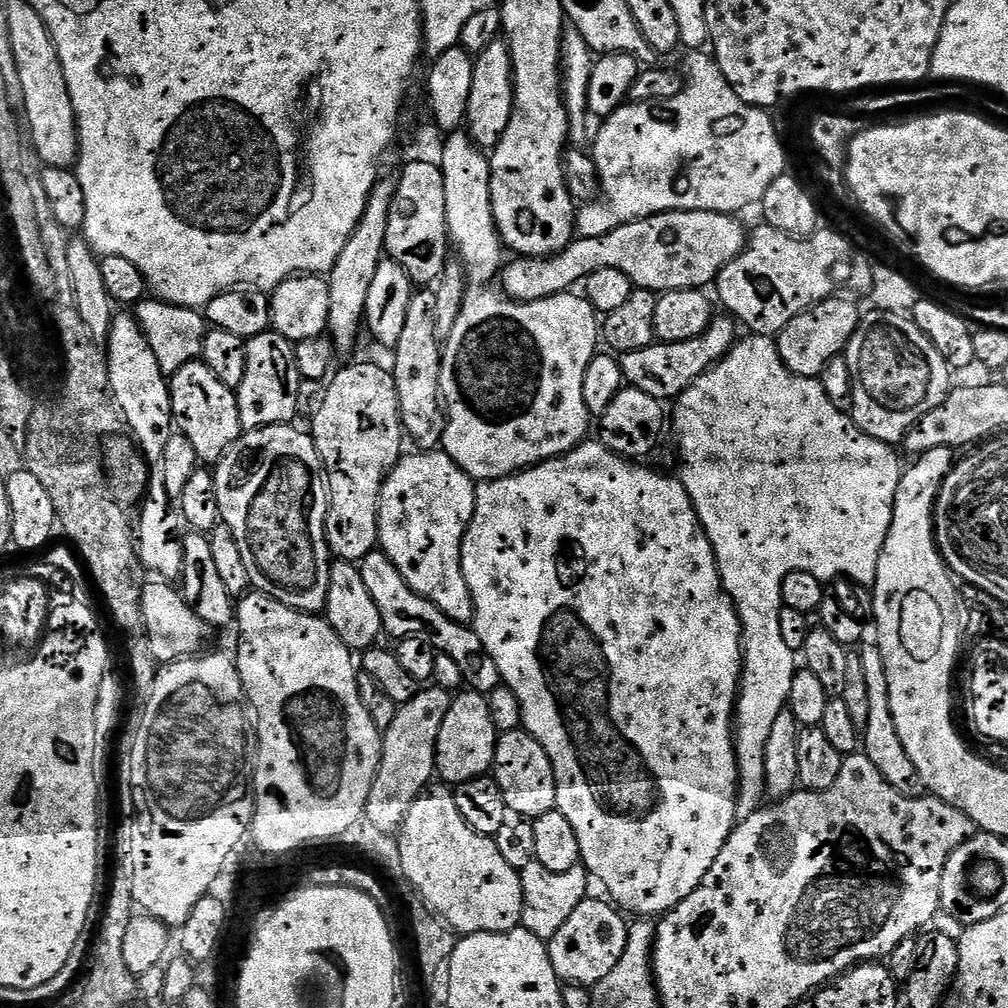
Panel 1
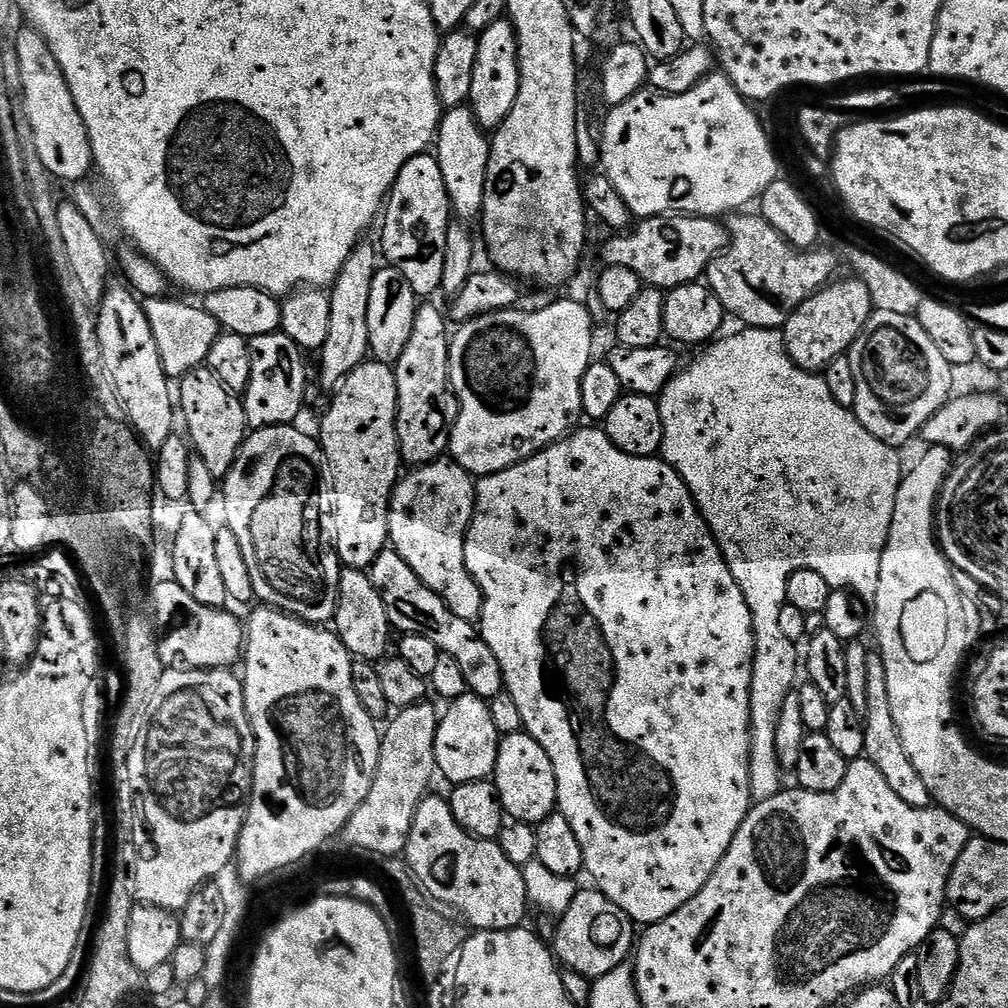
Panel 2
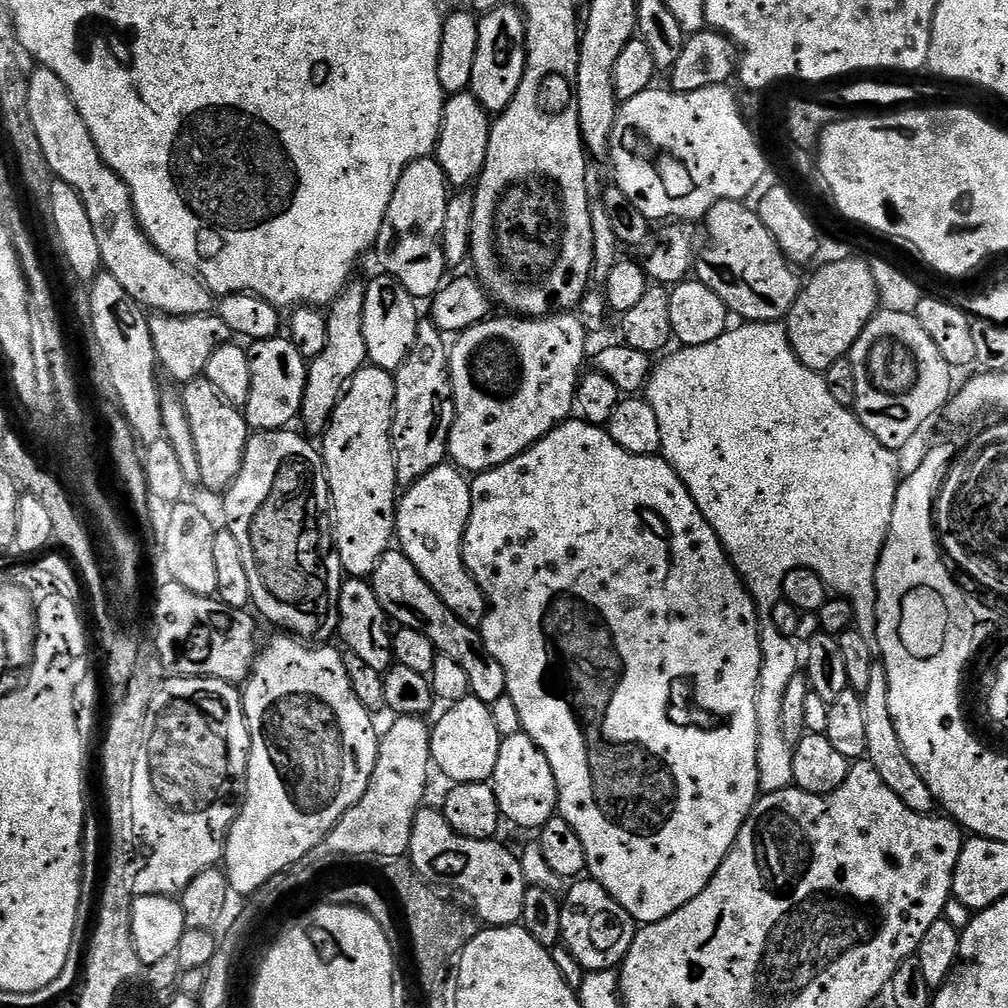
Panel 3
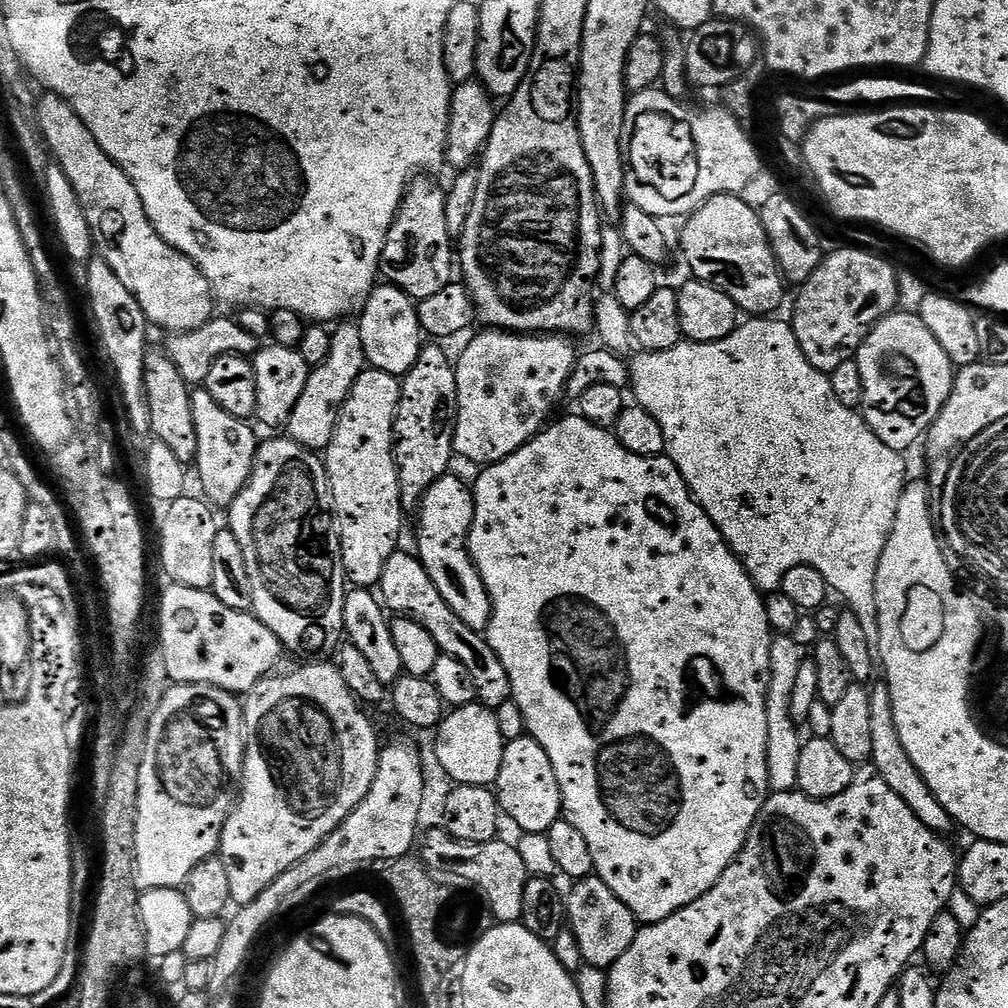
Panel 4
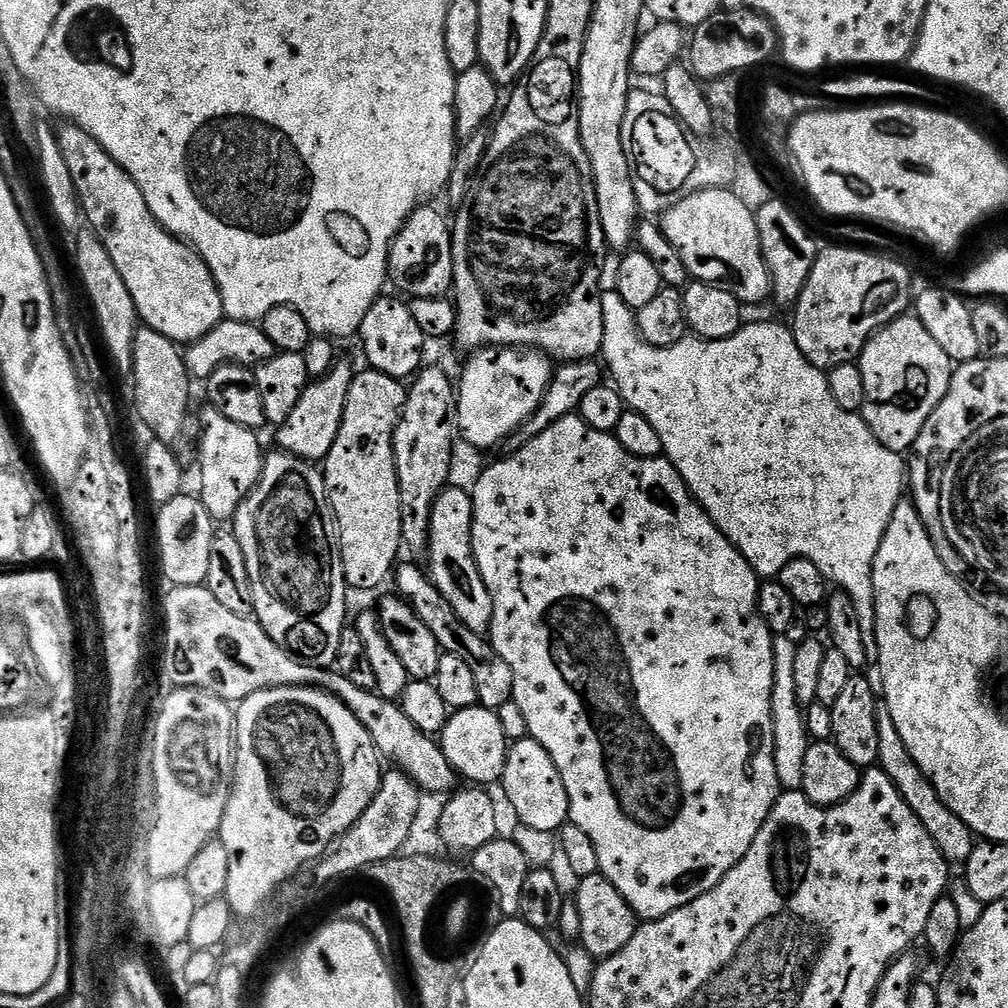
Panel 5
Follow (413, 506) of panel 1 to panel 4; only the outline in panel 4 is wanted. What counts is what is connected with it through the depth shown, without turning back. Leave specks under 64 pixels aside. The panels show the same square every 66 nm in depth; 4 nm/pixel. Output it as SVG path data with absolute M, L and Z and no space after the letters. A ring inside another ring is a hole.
M455 474L438 478L438 482L424 491L416 518L415 551L424 563L426 574L430 574L430 582L438 586L438 594L446 598L446 606L450 606L470 630L487 633L492 620L492 599L468 552L468 535L474 518L472 488L464 485Z

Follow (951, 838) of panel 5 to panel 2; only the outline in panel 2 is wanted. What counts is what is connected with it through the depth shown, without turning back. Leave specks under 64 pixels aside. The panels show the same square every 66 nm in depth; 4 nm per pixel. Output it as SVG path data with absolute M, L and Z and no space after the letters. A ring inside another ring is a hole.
M872 650L868 653L869 683L868 711L863 713L864 733L866 734L866 746L863 759L874 762L878 770L882 770L882 778L890 782L890 790L915 808L926 808L933 803L930 790L926 782L922 782L922 774L914 770L914 762L910 762L910 754L906 754L906 746L902 746L902 738L898 734L898 726L894 722L894 714L890 714L890 690L886 690L886 666L882 662L879 651Z

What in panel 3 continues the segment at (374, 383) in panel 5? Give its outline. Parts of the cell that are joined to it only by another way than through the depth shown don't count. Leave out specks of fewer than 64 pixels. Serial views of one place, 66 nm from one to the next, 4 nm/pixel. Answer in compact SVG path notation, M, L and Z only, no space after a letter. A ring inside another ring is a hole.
M366 366L354 374L344 389L344 396L322 436L330 512L336 515L334 547L340 565L352 578L371 577L380 559L394 544L398 503L396 459L392 453L392 411L395 405L393 373Z

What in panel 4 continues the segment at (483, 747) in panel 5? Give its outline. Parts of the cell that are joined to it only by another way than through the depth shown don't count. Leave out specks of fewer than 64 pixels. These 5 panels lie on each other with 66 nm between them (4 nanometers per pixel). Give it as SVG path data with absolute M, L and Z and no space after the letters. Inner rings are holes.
M482 703L453 708L435 729L436 760L449 779L457 785L473 784L479 788L495 785L498 770L502 770L505 741L498 730L498 718L493 709Z

